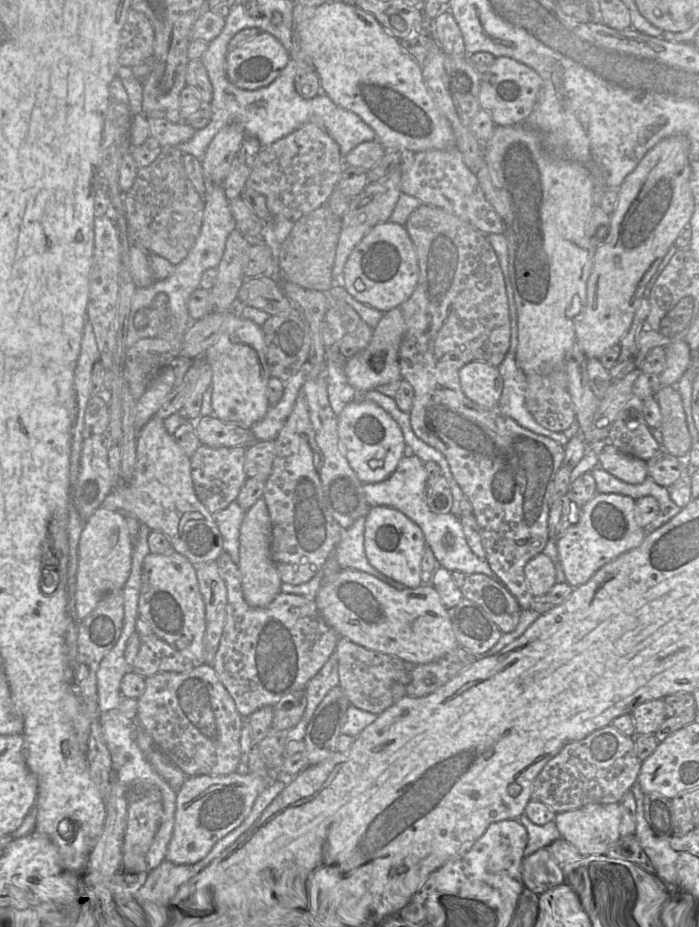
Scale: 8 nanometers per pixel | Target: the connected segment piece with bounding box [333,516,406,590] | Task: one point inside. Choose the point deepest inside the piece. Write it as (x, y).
(350, 553)

